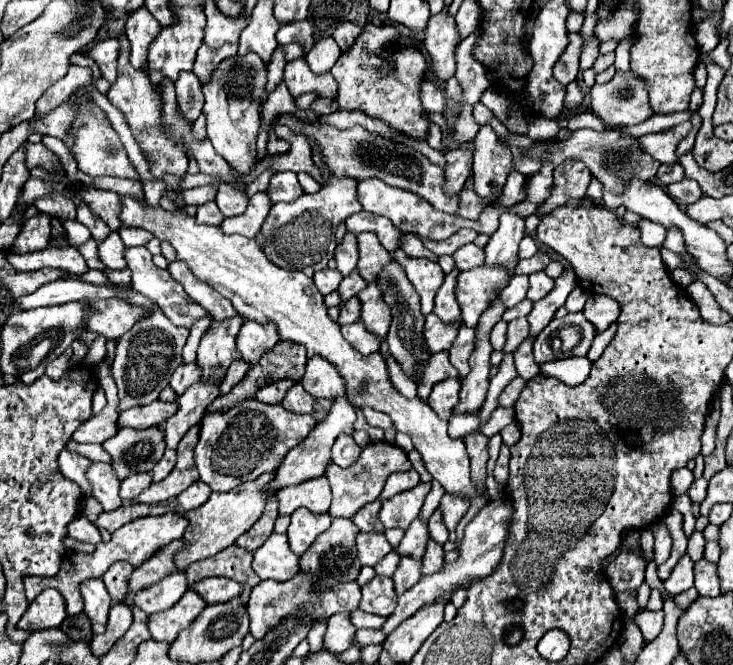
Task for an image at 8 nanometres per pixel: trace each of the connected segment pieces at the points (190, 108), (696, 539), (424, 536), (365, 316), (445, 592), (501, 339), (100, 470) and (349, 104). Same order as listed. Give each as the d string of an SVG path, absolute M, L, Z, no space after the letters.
M182 72L176 80L176 100L178 100L178 114L192 124L202 114L202 84L194 78L192 72Z
M696 530L696 532L690 536L690 540L688 540L688 556L690 556L694 562L698 562L698 560L704 556L704 544L706 544L706 540L704 540L702 532Z
M414 520L410 524L410 528L406 530L404 538L400 540L400 544L394 548L396 554L400 556L410 556L414 560L420 560L424 554L424 542L428 540L428 524L424 524L422 520Z
M370 282L364 290L360 290L358 292L358 300L362 304L360 318L362 318L364 326L366 326L366 330L376 334L378 338L384 338L388 334L392 316L390 316L390 308L382 300L382 294L378 292L376 284Z
M496 500L496 502L488 502L470 522L468 526L464 528L464 536L460 540L460 546L458 546L458 560L456 562L450 562L450 564L444 564L444 568L432 576L422 576L408 592L404 592L400 598L398 598L398 606L396 610L386 618L384 626L382 626L382 632L388 636L400 622L404 622L406 618L414 616L420 608L428 606L428 604L434 604L438 602L440 598L448 598L452 588L456 586L464 586L468 584L466 580L472 578L484 578L488 576L498 564L500 564L500 558L502 558L502 548L504 548L504 540L506 540L506 534L508 534L508 520L510 520L510 514L512 514L512 506L508 500Z
M500 320L498 324L496 324L496 328L492 330L492 346L494 346L494 350L502 350L504 348L504 344L506 344L506 328L508 328L508 324L504 322L504 320Z
M92 464L88 470L88 480L92 484L92 496L102 504L102 508L116 510L122 504L122 498L118 494L120 480L110 464Z
M368 24L356 44L338 58L330 70L340 84L338 104L342 110L362 110L368 116L382 118L392 128L406 136L424 140L428 134L428 118L424 118L424 108L420 104L420 84L426 72L426 58L416 48L388 50L388 42L396 36L394 26L374 26Z

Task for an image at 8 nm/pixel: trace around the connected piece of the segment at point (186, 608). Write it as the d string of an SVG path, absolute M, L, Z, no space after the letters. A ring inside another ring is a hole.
M188 590L178 604L148 616L148 629L151 637L160 642L172 644L180 632L192 624L192 620L206 608L206 602L192 590Z

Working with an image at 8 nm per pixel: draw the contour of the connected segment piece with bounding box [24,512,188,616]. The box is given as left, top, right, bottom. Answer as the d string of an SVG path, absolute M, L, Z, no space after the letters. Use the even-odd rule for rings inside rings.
M168 512L164 516L146 516L146 518L140 518L140 520L132 520L124 528L116 530L112 534L110 542L100 542L92 554L80 554L80 552L66 554L56 576L52 576L52 578L26 576L24 578L24 586L26 586L28 602L32 602L42 590L56 588L56 590L62 592L62 596L66 600L66 614L68 616L78 616L84 610L84 600L80 596L80 584L84 580L100 578L116 560L130 562L132 566L138 568L140 564L144 564L144 560L148 560L152 554L156 554L158 550L168 546L172 540L180 540L184 530L186 530L186 526L188 526L188 520L180 512Z

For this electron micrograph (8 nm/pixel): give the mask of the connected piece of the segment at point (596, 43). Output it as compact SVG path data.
M594 35L592 40L583 49L579 64L581 71L584 71L593 66L594 62L599 56L600 44L600 40Z

